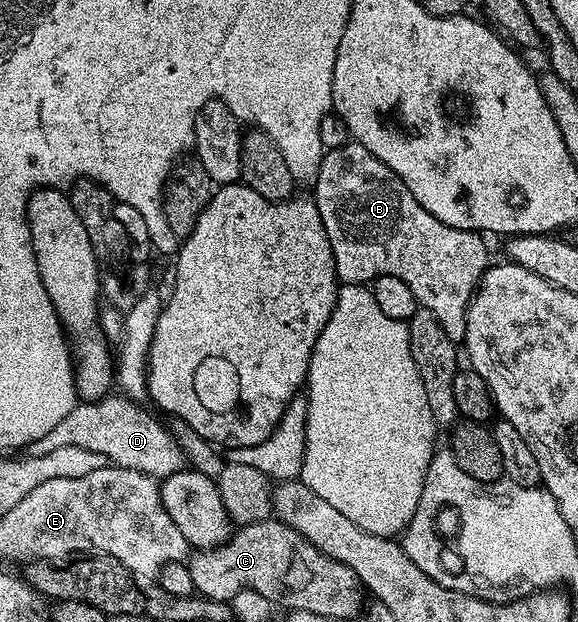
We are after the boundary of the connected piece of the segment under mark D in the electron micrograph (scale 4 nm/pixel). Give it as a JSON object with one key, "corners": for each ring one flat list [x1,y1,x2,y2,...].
{"corners":[[111,393,99,400,88,400,78,402,76,406,67,413,63,420,59,421,46,434,46,436,39,437,38,440,33,441,26,449,26,455,31,457,43,457,53,450,61,448,81,448,87,449,89,452,99,453,110,464,114,466,133,469,135,472,141,472,144,475,149,475,154,479,160,481,167,476,173,476,175,472,184,470,187,465,185,454,182,447,179,446,178,441,172,435,172,432,165,428,141,406,135,404,132,398,116,393]]}

